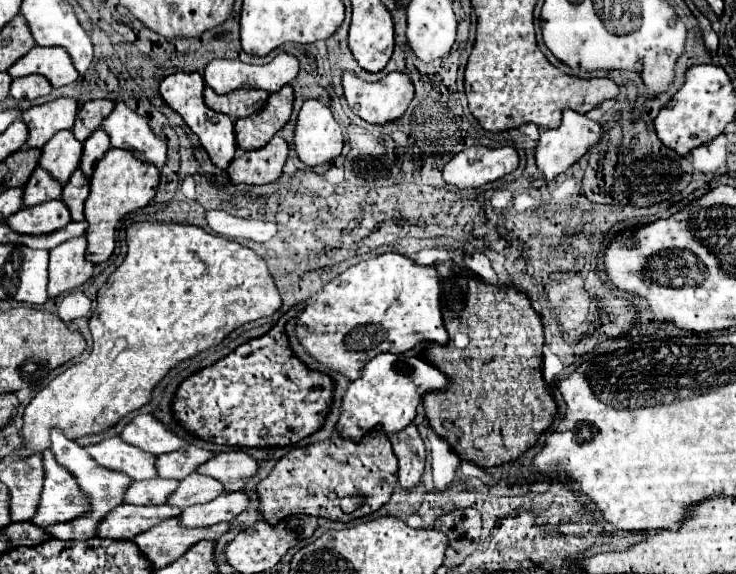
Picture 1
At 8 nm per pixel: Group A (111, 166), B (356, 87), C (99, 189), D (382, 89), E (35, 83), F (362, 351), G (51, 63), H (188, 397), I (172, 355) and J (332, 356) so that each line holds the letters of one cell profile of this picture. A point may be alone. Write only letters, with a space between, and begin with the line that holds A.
A C
B D
E
F J
G
H
I

